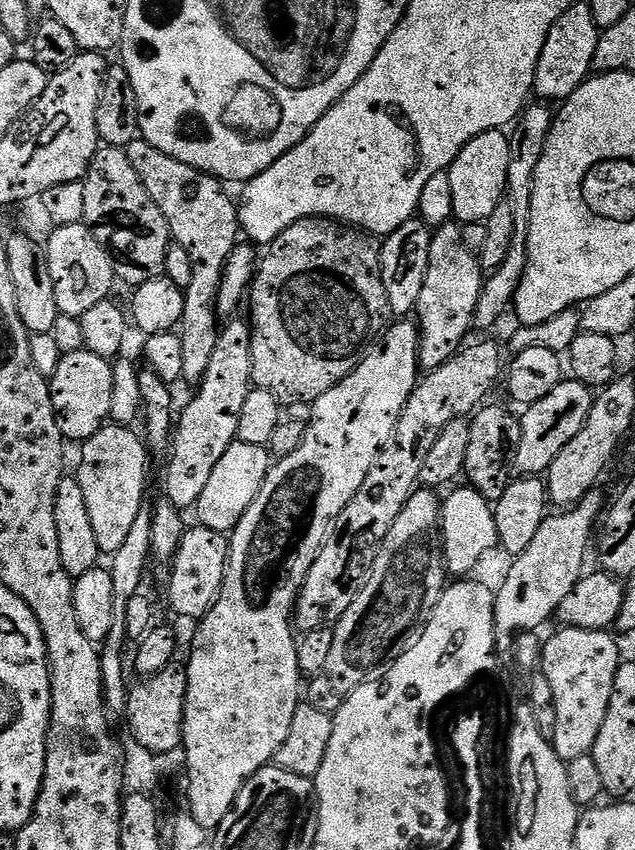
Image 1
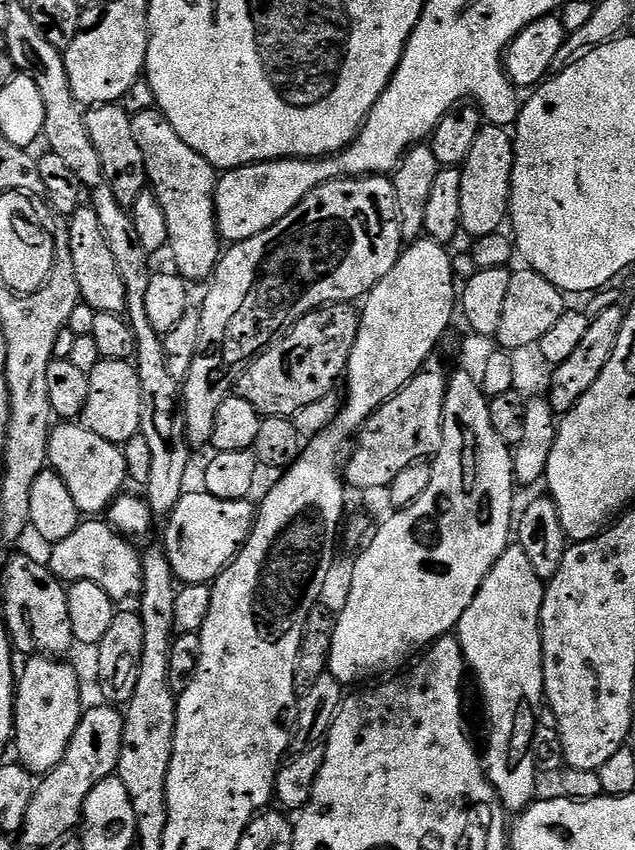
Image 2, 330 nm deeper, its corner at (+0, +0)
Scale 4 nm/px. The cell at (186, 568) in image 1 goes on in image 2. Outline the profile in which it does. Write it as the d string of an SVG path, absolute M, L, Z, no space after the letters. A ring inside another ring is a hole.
M100 518L85 519L70 534L70 538L62 538L62 542L51 545L52 557L46 560L52 573L62 581L75 582L85 580L94 582L110 594L113 602L128 600L139 597L142 586L142 559L141 553L136 553L136 548L129 537L119 533L112 527L111 523ZM104 523L104 524L103 524Z

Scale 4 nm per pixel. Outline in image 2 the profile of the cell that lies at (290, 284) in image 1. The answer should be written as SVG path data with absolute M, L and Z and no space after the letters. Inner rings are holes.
M351 303L327 304L315 308L310 314L300 317L273 343L264 349L255 360L251 361L241 371L234 381L235 395L246 398L254 410L260 412L261 417L286 416L295 417L296 413L303 412L306 406L319 404L322 398L333 395L332 387L341 383L347 373L350 354L354 350L354 342L358 338L360 329L360 312Z

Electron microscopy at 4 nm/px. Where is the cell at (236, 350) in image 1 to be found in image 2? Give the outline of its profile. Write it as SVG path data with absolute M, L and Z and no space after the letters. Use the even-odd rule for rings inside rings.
M384 174L361 176L359 178L341 178L326 182L322 186L315 188L310 194L306 194L306 198L302 198L302 202L298 202L298 206L294 206L294 210L290 210L290 214L286 214L286 218L274 222L274 226L270 226L270 230L262 230L262 234L258 234L254 238L235 241L229 247L232 249L229 252L227 249L221 255L220 261L217 262L216 269L212 271L210 283L207 285L209 288L208 293L204 296L204 304L199 305L200 333L198 334L198 350L194 354L194 363L190 365L190 374L182 381L184 429L188 435L189 445L196 450L204 447L207 449L211 445L212 435L214 434L214 418L217 417L218 408L222 406L222 402L233 391L234 381L242 371L241 366L255 360L265 348L269 347L277 339L278 334L283 333L289 327L290 321L295 322L300 317L310 314L315 308L321 308L327 304L356 302L367 296L369 292L374 290L374 286L378 286L378 282L382 282L382 278L386 278L386 274L390 274L390 270L394 270L394 262L398 262L405 244L400 229L400 211L396 205L396 191L391 179Z

